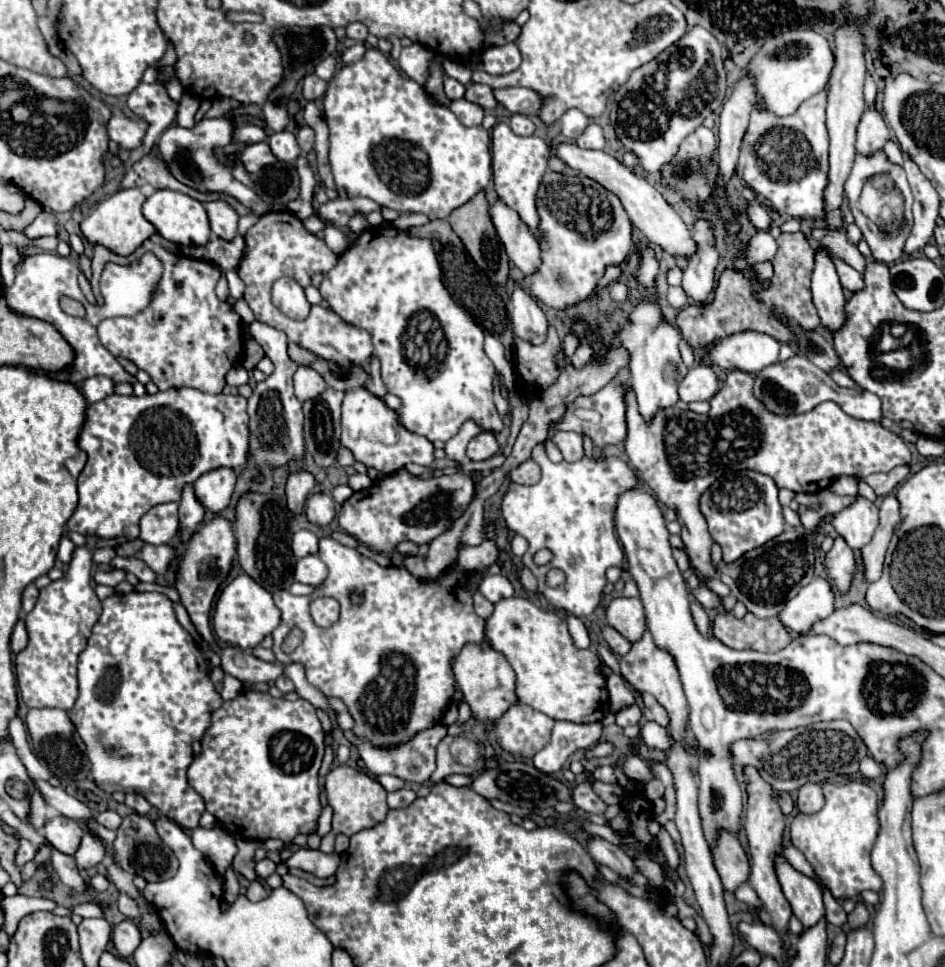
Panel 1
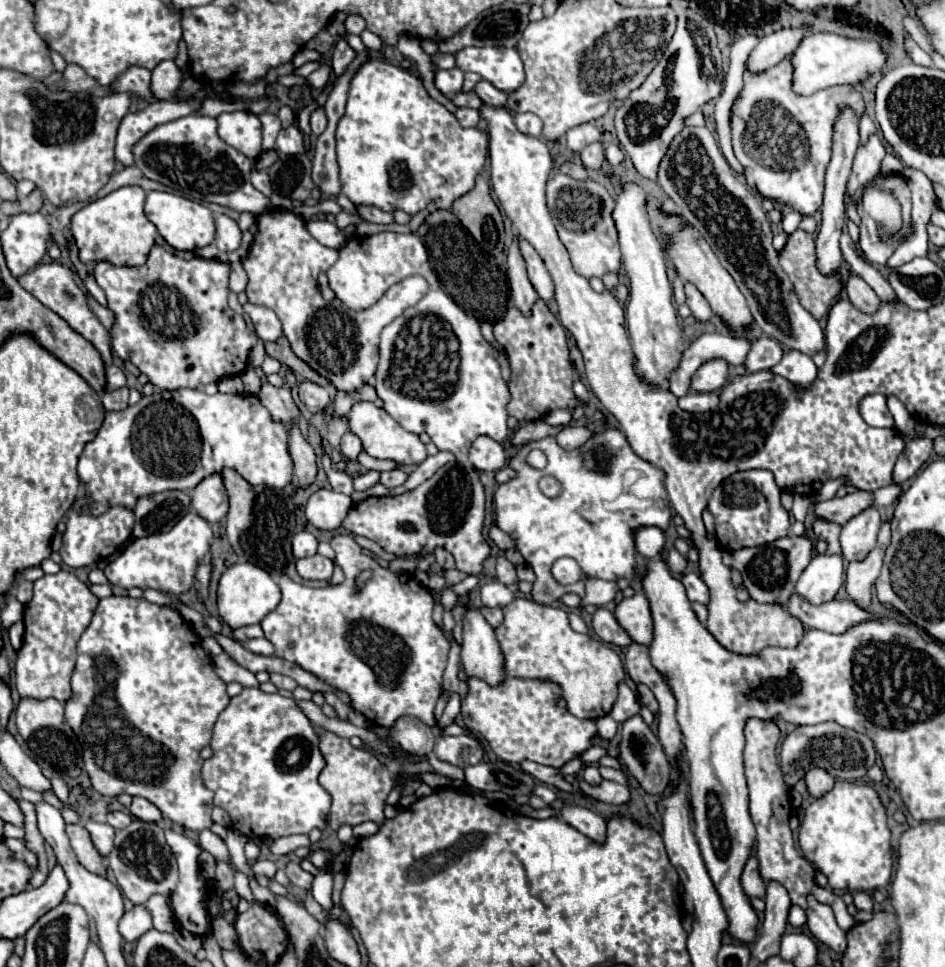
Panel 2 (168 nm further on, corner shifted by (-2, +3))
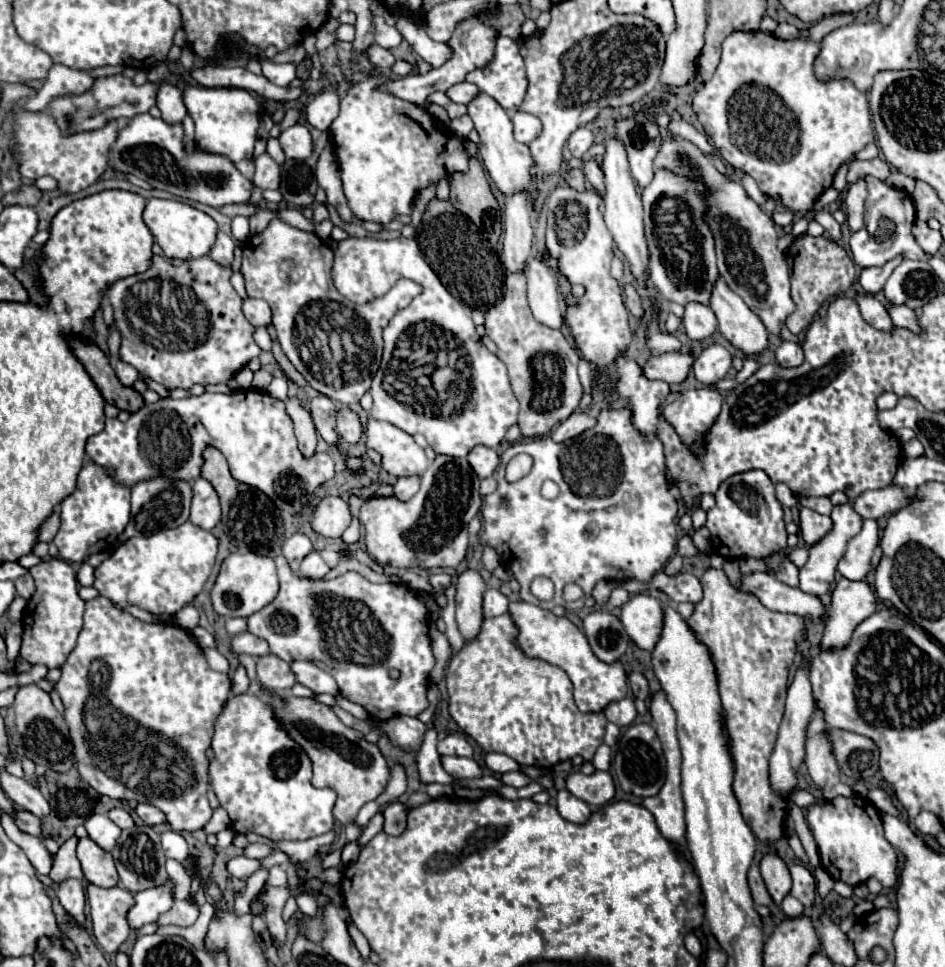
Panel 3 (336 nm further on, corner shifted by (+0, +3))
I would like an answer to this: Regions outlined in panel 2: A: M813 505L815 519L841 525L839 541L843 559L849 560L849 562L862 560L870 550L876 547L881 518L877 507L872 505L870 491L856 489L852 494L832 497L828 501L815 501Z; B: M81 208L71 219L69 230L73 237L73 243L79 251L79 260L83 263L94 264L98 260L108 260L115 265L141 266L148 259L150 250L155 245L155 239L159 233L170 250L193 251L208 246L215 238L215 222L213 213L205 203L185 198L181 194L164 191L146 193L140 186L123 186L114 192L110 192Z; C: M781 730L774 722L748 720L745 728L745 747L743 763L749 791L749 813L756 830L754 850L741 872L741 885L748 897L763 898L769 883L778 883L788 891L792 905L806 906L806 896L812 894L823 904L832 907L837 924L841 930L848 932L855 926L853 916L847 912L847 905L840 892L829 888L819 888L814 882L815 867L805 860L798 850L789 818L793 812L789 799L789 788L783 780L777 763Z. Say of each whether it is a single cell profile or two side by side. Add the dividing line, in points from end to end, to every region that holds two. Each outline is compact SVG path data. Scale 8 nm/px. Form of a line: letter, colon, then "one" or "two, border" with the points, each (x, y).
A: two, border (871, 505), (865, 507), (841, 525)
B: two, border (147, 193), (143, 205), (144, 215), (158, 232)
C: two, border (754, 850), (758, 862), (759, 875), (766, 885)

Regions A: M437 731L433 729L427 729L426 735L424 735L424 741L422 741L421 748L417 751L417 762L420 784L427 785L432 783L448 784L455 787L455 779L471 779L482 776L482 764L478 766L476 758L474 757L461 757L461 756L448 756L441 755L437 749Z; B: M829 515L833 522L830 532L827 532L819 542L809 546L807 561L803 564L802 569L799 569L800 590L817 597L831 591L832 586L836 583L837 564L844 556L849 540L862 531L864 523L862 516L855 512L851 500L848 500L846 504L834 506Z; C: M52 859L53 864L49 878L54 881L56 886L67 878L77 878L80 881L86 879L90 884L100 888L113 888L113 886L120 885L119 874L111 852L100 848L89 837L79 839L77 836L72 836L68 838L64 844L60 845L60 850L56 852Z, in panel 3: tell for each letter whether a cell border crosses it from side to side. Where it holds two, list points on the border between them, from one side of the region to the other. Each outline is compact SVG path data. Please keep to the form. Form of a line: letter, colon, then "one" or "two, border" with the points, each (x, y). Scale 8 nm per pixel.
A: two, border (441, 755), (439, 758), (441, 766), (454, 779)
B: one
C: two, border (79, 839), (76, 845), (76, 856), (84, 878)

